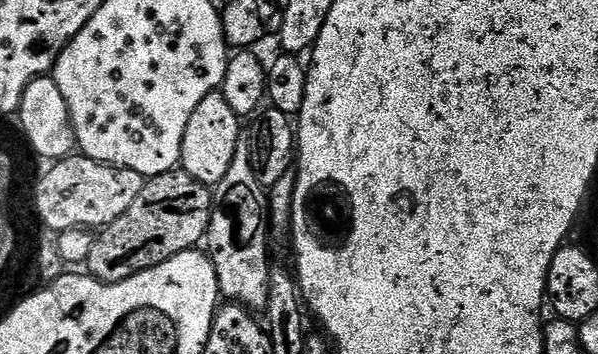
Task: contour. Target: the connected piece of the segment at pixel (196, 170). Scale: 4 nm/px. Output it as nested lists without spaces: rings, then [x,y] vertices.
[[[220,91],[207,95],[203,99],[203,103],[199,103],[199,107],[195,107],[195,115],[191,115],[191,123],[187,123],[187,131],[183,135],[180,168],[187,175],[199,179],[199,183],[216,187],[223,179],[223,175],[227,175],[227,171],[231,167],[231,159],[235,159],[237,144],[243,140],[241,125],[243,125],[242,118],[238,117],[235,111],[231,111],[231,103],[227,103],[227,99]]]

